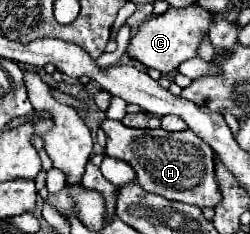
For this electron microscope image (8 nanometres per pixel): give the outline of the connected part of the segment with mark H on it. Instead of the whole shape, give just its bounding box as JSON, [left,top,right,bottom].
[100,118,220,208]

